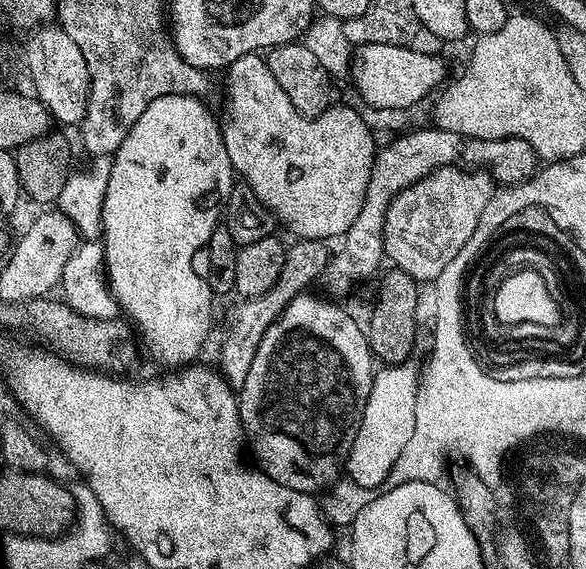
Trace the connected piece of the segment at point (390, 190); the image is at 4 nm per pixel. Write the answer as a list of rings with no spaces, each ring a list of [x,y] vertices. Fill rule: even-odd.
[[[438,127],[430,128],[403,133],[400,137],[393,138],[384,149],[382,146],[376,152],[375,162],[369,171],[369,187],[365,187],[365,200],[361,203],[361,211],[357,215],[357,220],[349,227],[349,231],[343,233],[343,246],[336,253],[334,250],[321,278],[321,285],[332,293],[328,293],[332,298],[343,299],[339,297],[345,296],[354,285],[369,280],[371,276],[374,278],[380,272],[379,264],[384,264],[385,261],[383,235],[389,203],[393,203],[393,199],[401,190],[413,187],[413,183],[425,179],[434,169],[462,162],[467,167],[478,167],[489,174],[492,181],[506,187],[515,185],[518,181],[526,181],[540,168],[541,159],[533,151],[533,147],[515,136],[472,140],[465,139],[463,135],[455,134],[453,131],[445,131]]]

